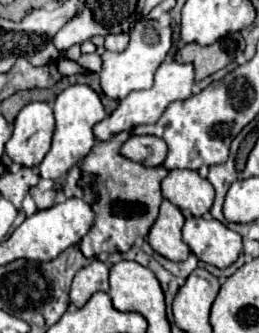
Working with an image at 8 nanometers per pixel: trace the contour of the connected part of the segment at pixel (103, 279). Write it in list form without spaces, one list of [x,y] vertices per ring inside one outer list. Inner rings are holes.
[[[92,259],[76,273],[70,287],[70,301],[76,307],[82,307],[96,291],[108,291],[108,267],[106,263]]]

